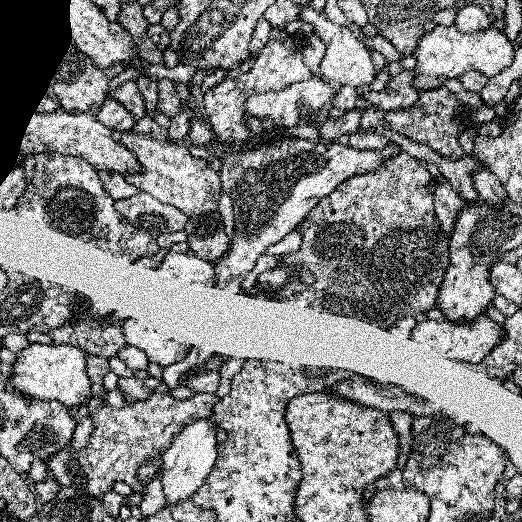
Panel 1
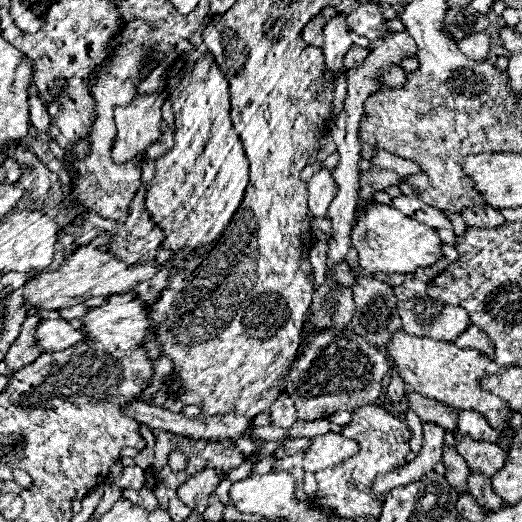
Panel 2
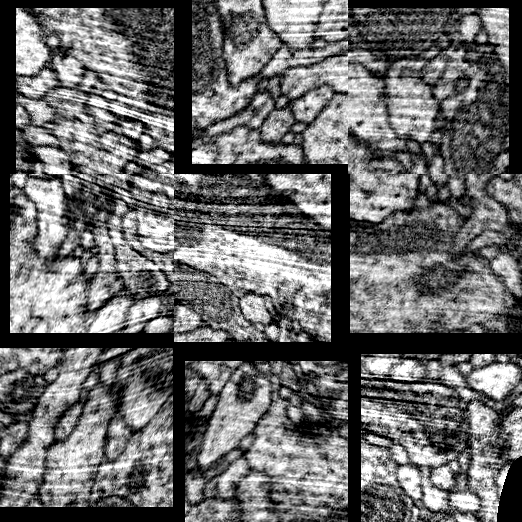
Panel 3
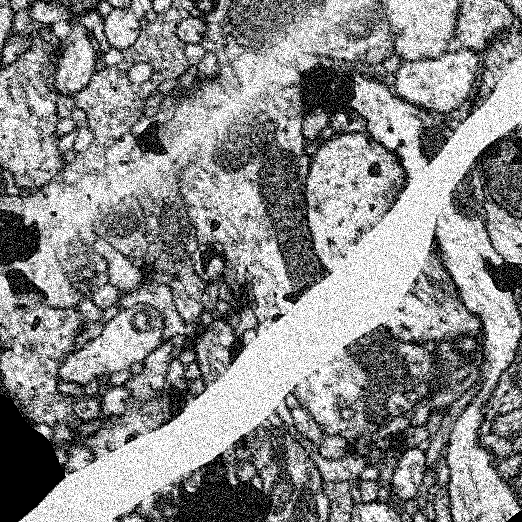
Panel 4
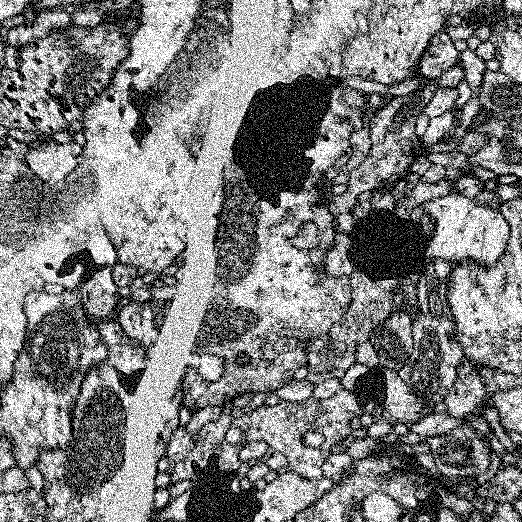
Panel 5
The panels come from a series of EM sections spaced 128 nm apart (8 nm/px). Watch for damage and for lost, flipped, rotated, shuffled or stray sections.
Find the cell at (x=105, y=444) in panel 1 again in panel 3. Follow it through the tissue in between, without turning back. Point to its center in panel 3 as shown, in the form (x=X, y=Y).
(x=329, y=479)

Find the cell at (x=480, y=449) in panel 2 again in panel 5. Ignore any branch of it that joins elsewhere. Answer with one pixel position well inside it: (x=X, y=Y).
(x=509, y=486)

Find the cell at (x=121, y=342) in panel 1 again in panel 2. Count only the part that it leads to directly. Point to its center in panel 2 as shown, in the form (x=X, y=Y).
(x=486, y=218)

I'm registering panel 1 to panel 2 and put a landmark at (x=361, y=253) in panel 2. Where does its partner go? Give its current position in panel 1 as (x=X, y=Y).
(x=203, y=272)

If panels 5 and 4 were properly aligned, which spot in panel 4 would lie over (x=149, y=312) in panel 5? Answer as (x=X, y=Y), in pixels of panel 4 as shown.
(x=284, y=107)

